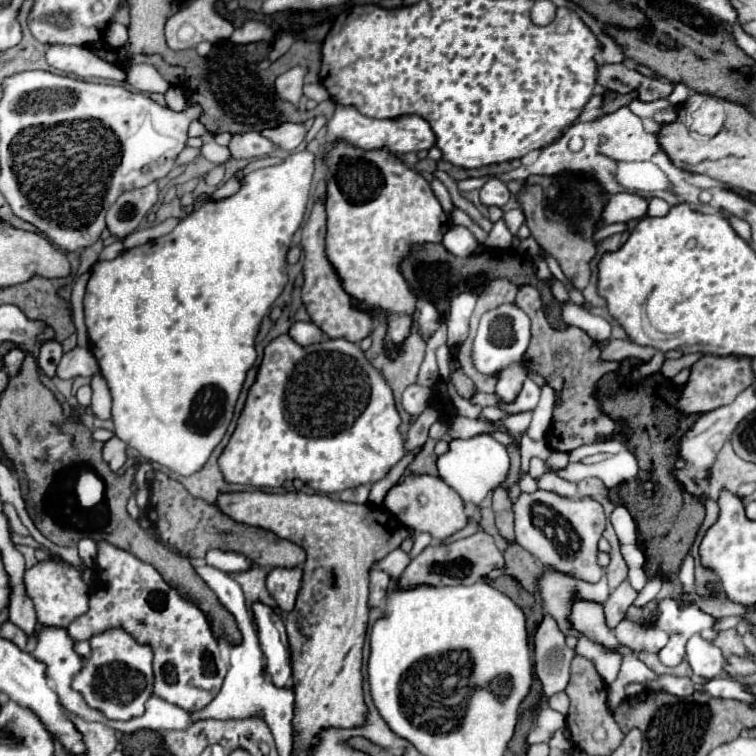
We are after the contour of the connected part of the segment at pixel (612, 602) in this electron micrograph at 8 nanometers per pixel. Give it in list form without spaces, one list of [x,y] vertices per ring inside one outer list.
[[[624,580],[612,594],[610,598],[604,602],[604,614],[606,614],[606,624],[610,628],[614,628],[620,620],[624,620],[624,614],[628,610],[628,606],[636,600],[638,592],[634,592],[634,588],[630,586],[628,580]]]

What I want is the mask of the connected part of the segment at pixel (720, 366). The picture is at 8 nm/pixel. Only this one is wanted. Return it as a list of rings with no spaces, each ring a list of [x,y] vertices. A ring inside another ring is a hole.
[[[704,356],[692,366],[690,380],[686,382],[682,390],[682,398],[678,400],[678,408],[686,414],[700,414],[700,412],[712,412],[720,406],[730,404],[744,388],[748,388],[754,382],[754,372],[750,368],[750,358],[738,358],[738,356]]]

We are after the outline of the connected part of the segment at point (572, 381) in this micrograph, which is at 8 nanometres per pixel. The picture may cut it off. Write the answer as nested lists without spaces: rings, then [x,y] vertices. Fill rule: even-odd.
[[[520,286],[516,304],[530,316],[532,320],[532,342],[528,346],[524,364],[526,368],[544,376],[544,380],[556,390],[556,408],[554,408],[554,422],[548,434],[548,444],[552,450],[558,452],[572,452],[584,444],[594,444],[596,440],[622,440],[628,442],[628,426],[624,420],[614,420],[604,414],[600,402],[594,396],[598,380],[620,368],[618,362],[600,362],[598,344],[580,328],[564,328],[554,330],[544,312],[540,302],[540,292],[534,286]]]

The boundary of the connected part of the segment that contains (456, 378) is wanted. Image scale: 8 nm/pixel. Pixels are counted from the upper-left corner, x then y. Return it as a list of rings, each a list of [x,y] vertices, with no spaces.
[[[452,348],[452,356],[450,356],[450,368],[452,368],[452,382],[454,382],[454,388],[456,392],[462,396],[462,398],[470,398],[472,394],[476,394],[474,390],[474,384],[472,380],[462,372],[458,360],[456,360],[456,348]]]

